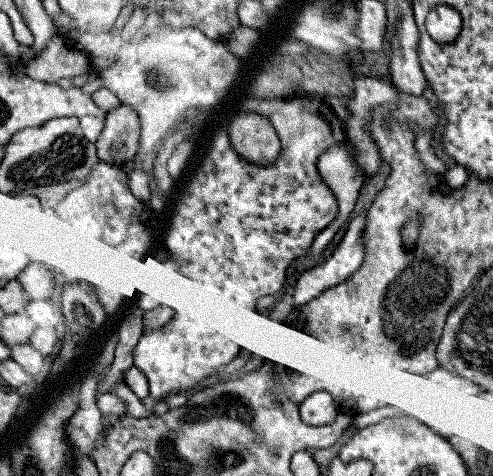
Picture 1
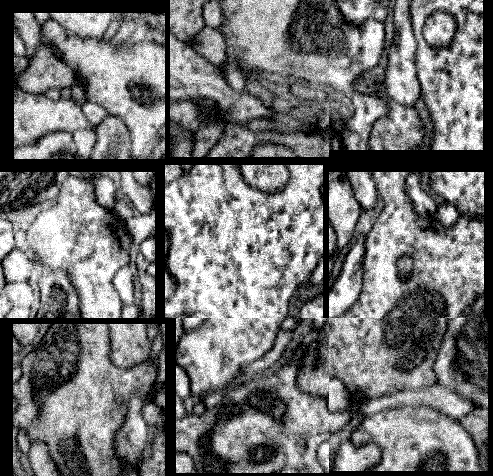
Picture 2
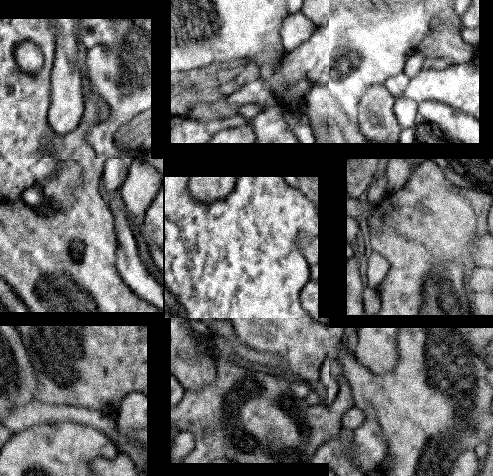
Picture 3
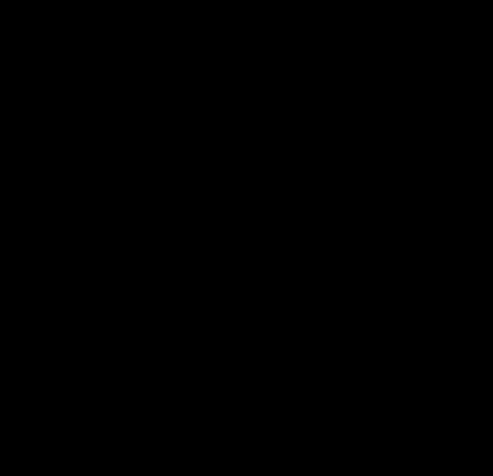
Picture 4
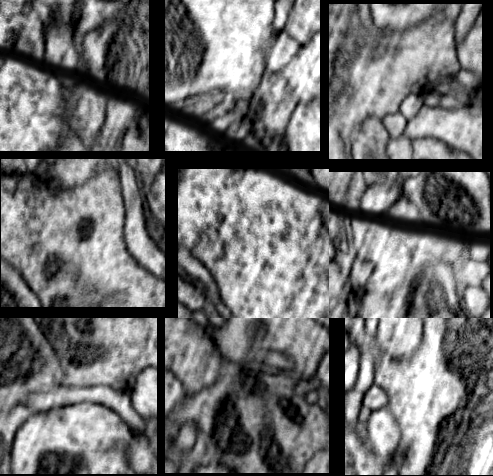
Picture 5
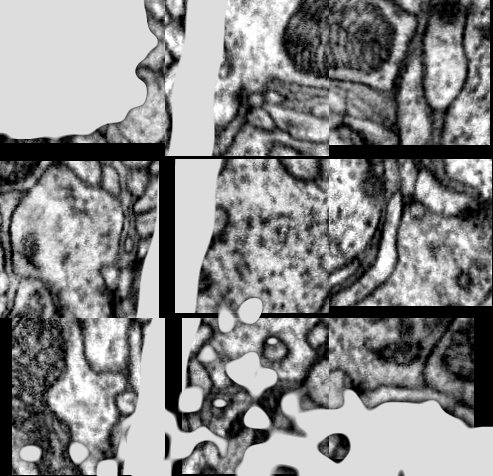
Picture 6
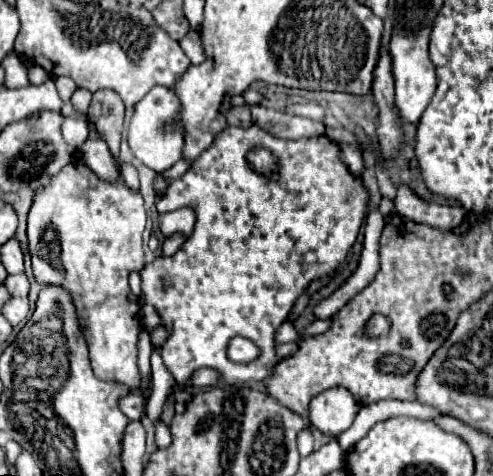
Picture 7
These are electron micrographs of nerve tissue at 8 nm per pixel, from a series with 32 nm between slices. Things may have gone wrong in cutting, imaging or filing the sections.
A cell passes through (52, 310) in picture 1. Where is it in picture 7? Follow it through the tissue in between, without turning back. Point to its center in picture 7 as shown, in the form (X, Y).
(19, 285)

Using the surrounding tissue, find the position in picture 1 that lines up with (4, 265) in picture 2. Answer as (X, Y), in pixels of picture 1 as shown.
(19, 282)

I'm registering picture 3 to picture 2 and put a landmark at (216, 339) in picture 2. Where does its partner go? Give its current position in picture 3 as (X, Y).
(293, 328)

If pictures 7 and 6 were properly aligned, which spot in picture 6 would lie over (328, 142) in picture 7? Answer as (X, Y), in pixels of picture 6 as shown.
(349, 132)

